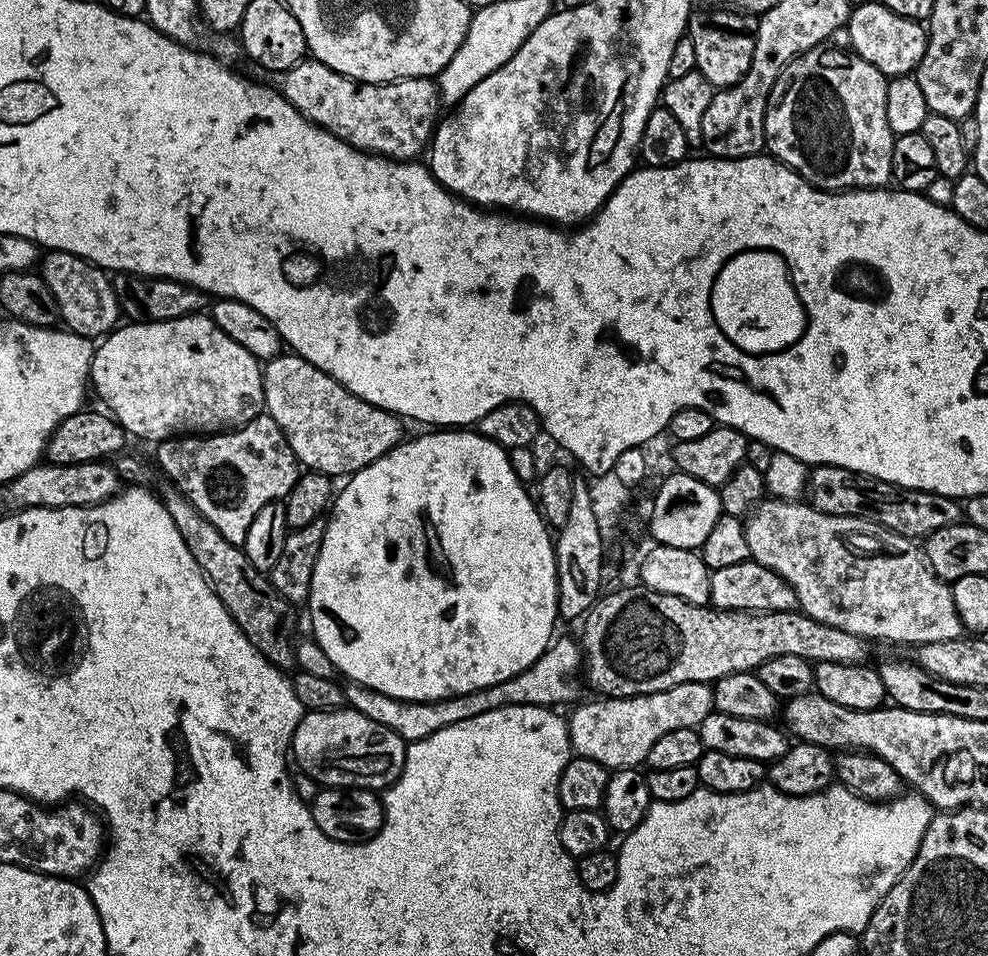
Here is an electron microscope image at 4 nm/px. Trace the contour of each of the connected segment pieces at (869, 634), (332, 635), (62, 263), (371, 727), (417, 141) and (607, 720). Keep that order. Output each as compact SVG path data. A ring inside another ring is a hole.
M765 498L748 513L744 520L744 533L746 534L746 542L750 546L751 559L757 560L759 564L774 570L774 574L782 577L794 590L799 611L805 612L806 615L818 622L826 622L826 626L838 626L838 630L846 630L846 634L862 636L869 642L889 640L892 644L908 644L907 646L925 644L926 642L946 642L950 638L958 638L962 634L958 610L954 610L951 587L936 577L936 572L928 565L923 551L913 541L898 535L897 532L891 532L889 528L882 528L879 524L873 524L872 521L859 516L827 516L825 512L819 512L811 504L800 500Z
M424 430L421 436L416 436L413 440L411 438L405 439L386 454L382 454L382 458L370 462L370 466L351 473L347 477L346 483L348 485L341 492L339 489L335 493L334 503L330 508L330 515L327 517L324 525L322 550L318 550L318 562L314 566L314 578L310 582L310 594L308 595L306 605L308 616L312 619L313 633L311 635L314 637L318 647L325 652L326 658L330 660L335 671L340 676L341 674L349 676L346 678L351 683L373 688L382 694L390 694L390 698L398 698L399 700L441 700L442 698L450 698L458 694L470 694L470 690L482 690L486 686L494 686L498 682L506 682L506 678L514 678L514 674L526 670L548 649L548 645L552 643L554 633L557 631L555 628L556 620L558 621L554 536L548 525L545 524L544 517L541 516L539 507L535 499L530 495L529 489L518 478L518 474L514 474L514 466L510 466L510 458L506 449L494 442L490 442L490 438L480 435L479 431L476 430Z
M48 250L43 253L38 264L38 274L50 286L50 294L60 307L60 320L67 331L86 336L100 338L113 331L121 319L120 303L116 298L116 291L112 288L112 280L105 269L97 264L83 260L69 252Z
M349 706L335 708L332 712L305 711L290 745L291 755L296 755L300 763L299 771L329 788L387 789L400 776L405 751L405 740L398 738L394 730L386 730L386 726Z
M305 58L290 70L279 73L278 80L279 92L316 127L325 128L360 152L375 152L392 160L415 161L419 157L416 155L429 147L441 115L437 81L427 76L389 84L367 84L338 74L322 62Z
M682 682L678 686L670 686L670 690L658 690L654 694L642 694L641 696L595 699L589 704L577 703L571 709L573 710L572 716L567 717L568 737L575 755L590 758L609 770L643 765L650 754L650 746L654 746L654 742L662 738L662 734L667 734L669 730L682 730L683 728L699 729L700 723L714 711L712 684L708 682Z

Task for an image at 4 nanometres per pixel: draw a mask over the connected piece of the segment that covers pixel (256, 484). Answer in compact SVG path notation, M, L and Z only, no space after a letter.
M267 414L255 416L249 424L232 431L203 438L196 434L178 436L159 441L155 448L156 460L168 475L165 477L231 544L243 545L254 514L262 506L283 501L302 474L290 442L286 442L278 422Z

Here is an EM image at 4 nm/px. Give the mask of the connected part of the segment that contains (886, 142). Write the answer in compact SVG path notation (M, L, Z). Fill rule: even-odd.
M821 46L792 59L768 95L764 147L826 192L883 188L892 180L896 136L886 122L888 80L851 50Z

